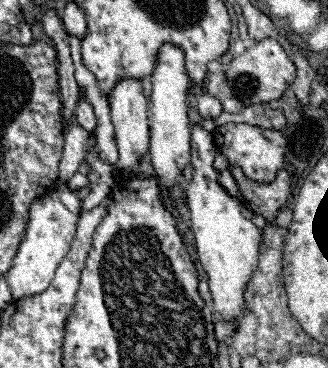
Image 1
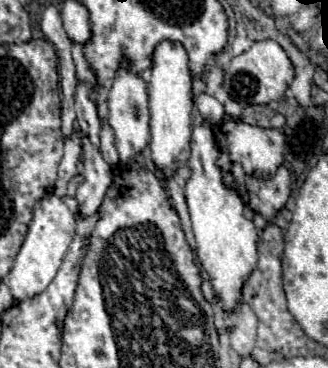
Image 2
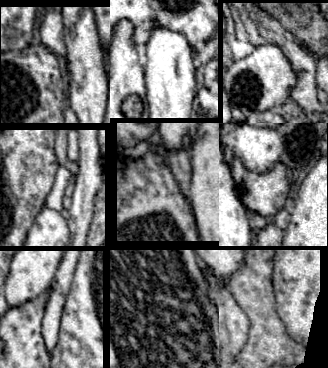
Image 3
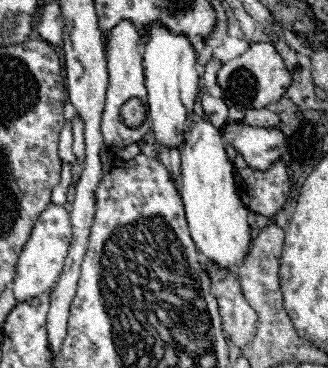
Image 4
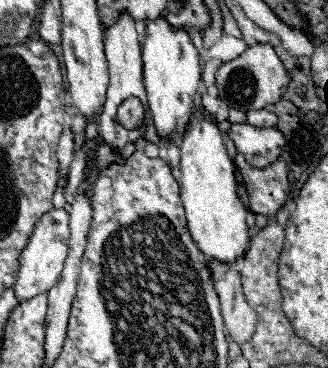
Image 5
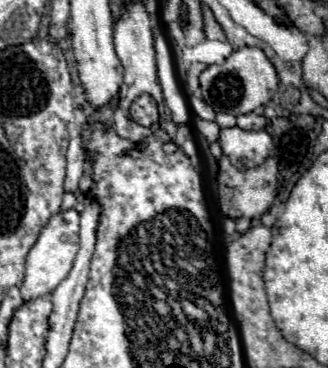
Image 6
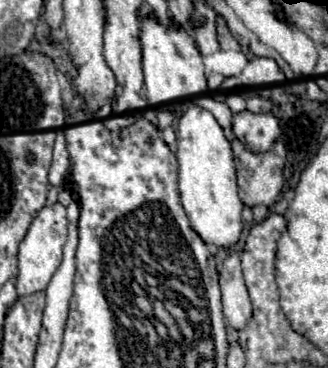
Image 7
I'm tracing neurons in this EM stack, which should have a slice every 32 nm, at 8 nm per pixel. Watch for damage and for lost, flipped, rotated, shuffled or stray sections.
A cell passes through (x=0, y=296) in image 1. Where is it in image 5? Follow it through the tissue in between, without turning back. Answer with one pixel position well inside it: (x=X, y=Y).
(x=7, y=303)

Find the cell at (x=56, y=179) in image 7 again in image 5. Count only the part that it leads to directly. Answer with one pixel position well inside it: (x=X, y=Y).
(x=65, y=154)

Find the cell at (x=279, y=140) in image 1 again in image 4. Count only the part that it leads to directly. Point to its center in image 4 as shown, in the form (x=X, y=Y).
(x=259, y=147)

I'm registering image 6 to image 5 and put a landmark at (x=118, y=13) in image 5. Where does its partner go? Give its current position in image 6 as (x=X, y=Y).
(x=129, y=11)

